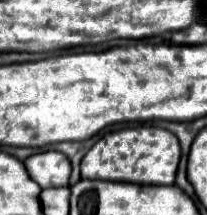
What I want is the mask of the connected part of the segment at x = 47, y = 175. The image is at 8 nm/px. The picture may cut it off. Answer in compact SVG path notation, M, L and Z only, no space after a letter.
M49 150L41 154L33 154L25 160L25 168L29 176L41 186L41 188L59 188L69 186L71 176L71 164L69 158L61 152Z

